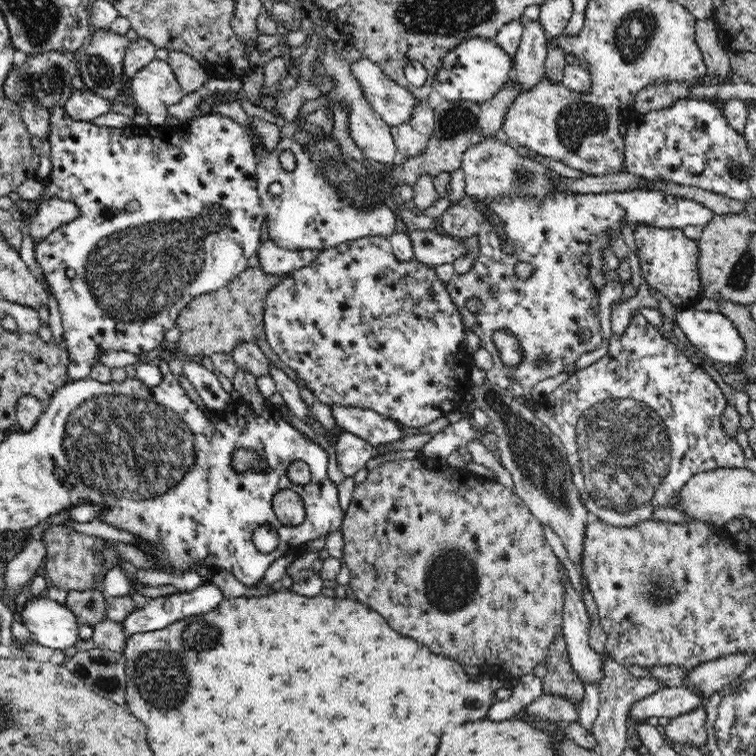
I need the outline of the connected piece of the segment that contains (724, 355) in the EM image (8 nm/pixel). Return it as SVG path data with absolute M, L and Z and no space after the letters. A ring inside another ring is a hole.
M677 307L676 320L681 332L711 360L734 364L742 361L746 345L734 323L720 311L700 311Z

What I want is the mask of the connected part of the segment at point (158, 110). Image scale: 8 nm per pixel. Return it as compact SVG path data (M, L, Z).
M156 58L139 70L131 81L131 90L136 104L148 115L153 126L166 124L167 108L179 104L184 96L167 61Z

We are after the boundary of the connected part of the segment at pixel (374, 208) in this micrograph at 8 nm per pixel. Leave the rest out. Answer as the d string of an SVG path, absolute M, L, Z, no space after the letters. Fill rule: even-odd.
M248 131L256 154L256 181L261 208L268 220L269 239L276 245L290 250L326 250L365 236L389 237L396 228L396 216L386 204L368 205L350 201L340 187L334 187L322 177L320 161L338 160L342 156L339 144L333 140L330 132L312 131L304 133L295 140L280 139L273 152L266 152L262 140ZM290 151L296 158L296 167L291 172L280 165L280 154ZM272 182L282 182L284 192L272 195L268 186ZM351 203L356 205L350 206Z

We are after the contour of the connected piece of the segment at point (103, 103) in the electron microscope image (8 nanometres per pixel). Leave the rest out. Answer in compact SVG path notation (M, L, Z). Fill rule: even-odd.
M86 88L75 90L65 105L66 113L72 120L81 120L84 123L112 112L110 108L110 102Z

